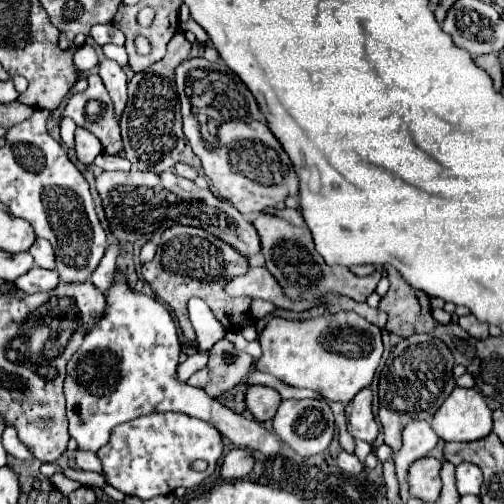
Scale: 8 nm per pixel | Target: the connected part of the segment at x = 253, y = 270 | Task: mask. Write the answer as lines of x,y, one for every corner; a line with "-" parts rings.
250,267
244,275
228,279
224,285
224,291
228,295
248,295
254,299
272,301
278,309
296,311
296,313
312,307
312,303
308,301
288,301
278,281
268,273
268,269
260,269
260,267

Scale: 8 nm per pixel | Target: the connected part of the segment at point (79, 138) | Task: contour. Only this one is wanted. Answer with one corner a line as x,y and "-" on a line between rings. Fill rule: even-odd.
82,127
76,129
76,155
82,163
86,163
86,165
92,163
102,151
104,149
100,145
100,139
94,133
90,133

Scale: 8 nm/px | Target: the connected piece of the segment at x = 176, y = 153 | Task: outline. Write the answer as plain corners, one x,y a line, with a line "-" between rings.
178,31
176,37
168,43
168,53
162,61
152,65
146,73
136,73
128,83
128,105
120,119
124,155
140,171
168,171
176,163
188,163
194,169
200,169
200,159
192,153
188,139
182,133
180,101
174,87
174,69
190,55
190,43
184,37
184,31

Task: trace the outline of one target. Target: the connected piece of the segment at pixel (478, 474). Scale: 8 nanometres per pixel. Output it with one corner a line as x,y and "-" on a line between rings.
462,463
456,467
456,487
460,495
478,495
482,485
482,471
472,463

